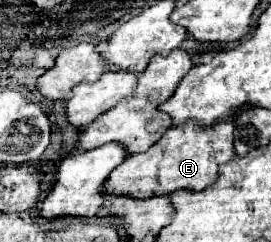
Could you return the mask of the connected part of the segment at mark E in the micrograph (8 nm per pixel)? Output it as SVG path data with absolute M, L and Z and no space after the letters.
M232 117L212 123L210 127L186 121L184 125L170 127L160 141L156 141L148 151L128 155L122 165L118 165L106 185L106 193L132 195L132 197L152 197L162 193L172 193L178 189L202 191L218 179L220 165L234 159L234 125Z

